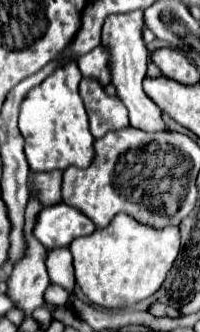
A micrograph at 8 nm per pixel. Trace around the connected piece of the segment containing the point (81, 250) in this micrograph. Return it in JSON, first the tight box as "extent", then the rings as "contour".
{"extent":[69,214,179,310],"contour":[[[117,214],[107,228],[95,230],[91,236],[81,236],[71,242],[69,246],[73,254],[73,268],[75,268],[75,280],[81,286],[83,294],[93,306],[115,310],[115,308],[129,308],[151,294],[159,290],[159,286],[165,280],[165,274],[169,272],[173,260],[179,254],[179,228],[167,226],[165,230],[155,230],[149,226],[139,224],[127,214]]]}

